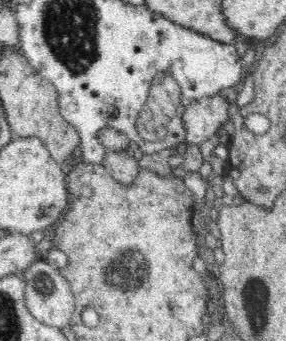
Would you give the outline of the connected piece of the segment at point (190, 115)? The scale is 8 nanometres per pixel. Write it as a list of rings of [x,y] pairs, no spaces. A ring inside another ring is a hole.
[[[217,93],[213,97],[203,97],[191,105],[181,108],[179,113],[186,127],[187,144],[201,145],[211,139],[228,119],[227,102]]]

